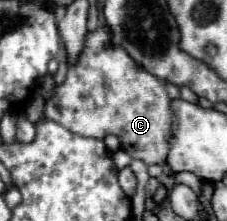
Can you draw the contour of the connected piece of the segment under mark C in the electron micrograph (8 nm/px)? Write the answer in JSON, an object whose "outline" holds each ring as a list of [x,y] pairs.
{"outline":[[[105,23],[95,31],[87,31],[79,65],[69,65],[65,81],[45,101],[45,117],[81,137],[105,137],[113,133],[121,139],[123,151],[133,159],[141,159],[147,165],[165,163],[173,117],[165,83],[141,65],[135,65],[121,45],[111,45],[111,29]]]}

